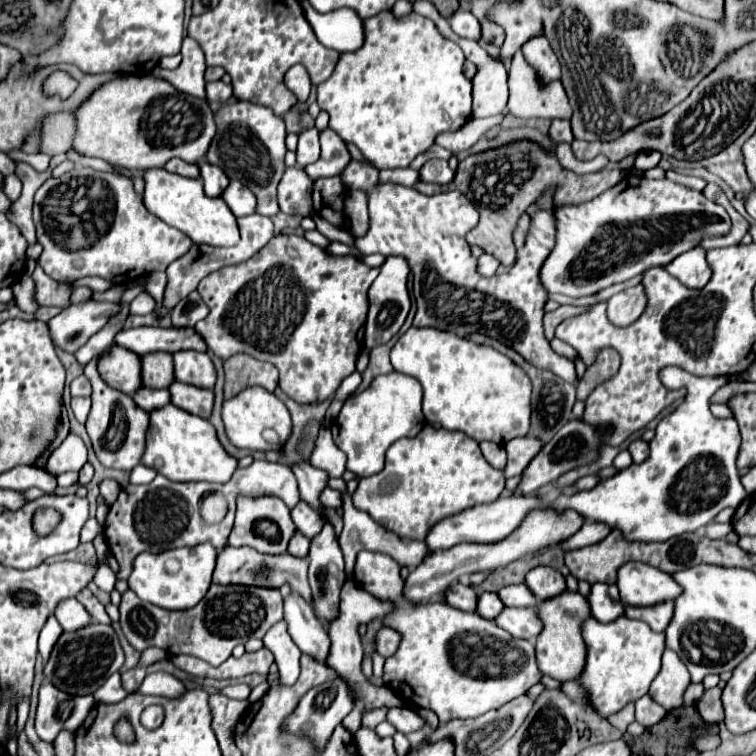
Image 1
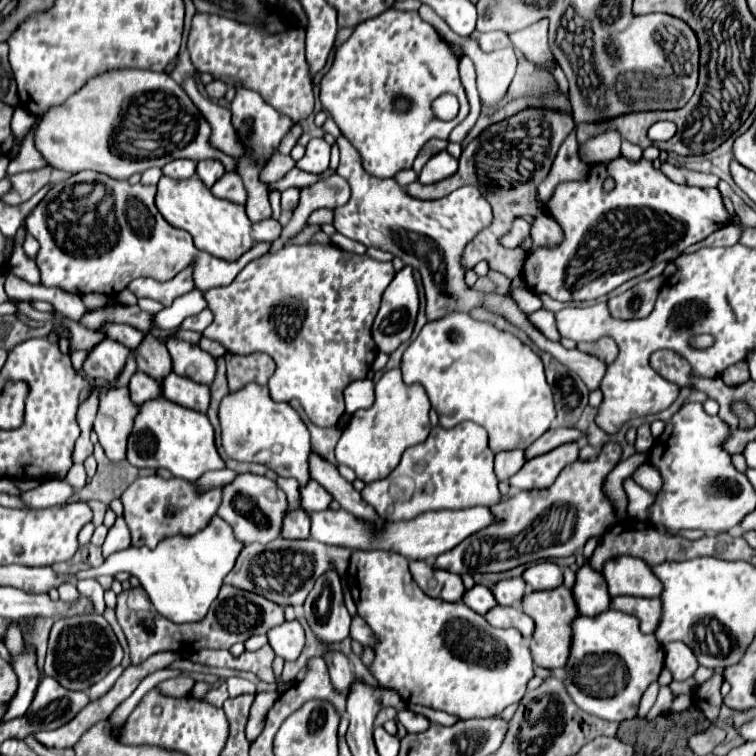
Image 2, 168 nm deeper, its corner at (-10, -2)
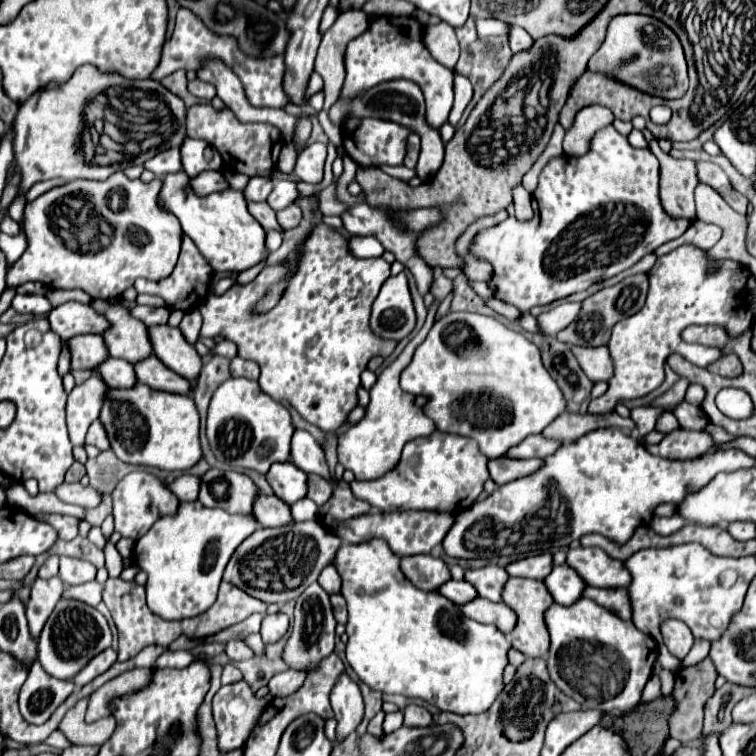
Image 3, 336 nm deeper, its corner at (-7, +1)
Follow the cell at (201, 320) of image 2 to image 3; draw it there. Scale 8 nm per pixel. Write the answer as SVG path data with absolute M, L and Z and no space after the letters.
M193 308L193 310L185 312L185 316L183 316L181 324L179 324L179 330L181 330L181 332L183 332L183 336L187 338L187 342L191 342L191 344L195 344L195 342L197 342L201 322L203 322L203 318L201 318L201 312L199 312L197 308Z

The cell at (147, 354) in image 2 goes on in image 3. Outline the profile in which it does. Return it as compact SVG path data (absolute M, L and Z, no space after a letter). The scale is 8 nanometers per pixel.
M93 300L91 306L111 320L109 334L103 334L109 356L123 358L131 364L153 356L149 328L141 320L131 318L129 310L121 306L109 306L105 300Z

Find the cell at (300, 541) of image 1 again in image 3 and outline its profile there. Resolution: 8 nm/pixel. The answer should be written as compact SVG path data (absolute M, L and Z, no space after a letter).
M261 494L257 500L255 500L255 518L261 526L267 526L267 528L275 528L275 526L285 526L285 524L291 524L291 508L281 502L277 496L265 496Z

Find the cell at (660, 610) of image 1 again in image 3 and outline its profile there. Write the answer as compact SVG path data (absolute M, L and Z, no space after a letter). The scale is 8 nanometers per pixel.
M587 588L585 596L595 600L597 604L605 606L607 610L613 610L617 616L631 620L633 610L629 602L629 592L625 588Z

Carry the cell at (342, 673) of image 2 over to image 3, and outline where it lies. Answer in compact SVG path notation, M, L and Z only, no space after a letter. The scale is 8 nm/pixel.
M341 674L331 690L331 706L337 720L337 740L343 740L351 734L361 718L363 718L363 698L359 686L349 678L349 674Z

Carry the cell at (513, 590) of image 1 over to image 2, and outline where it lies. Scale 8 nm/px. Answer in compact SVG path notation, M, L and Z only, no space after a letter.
M522 577L502 579L492 587L492 595L498 605L518 605L526 593L526 585Z

